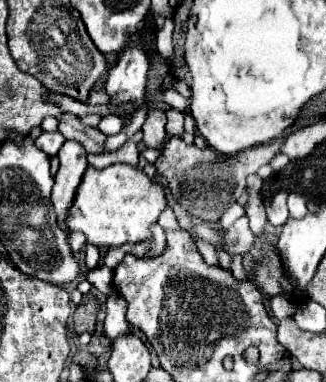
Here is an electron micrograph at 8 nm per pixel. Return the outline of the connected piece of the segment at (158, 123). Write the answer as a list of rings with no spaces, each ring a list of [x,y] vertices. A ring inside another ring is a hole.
[[[151,109],[147,113],[147,119],[141,131],[143,131],[143,141],[147,143],[147,147],[159,147],[165,137],[165,113],[159,109]]]

